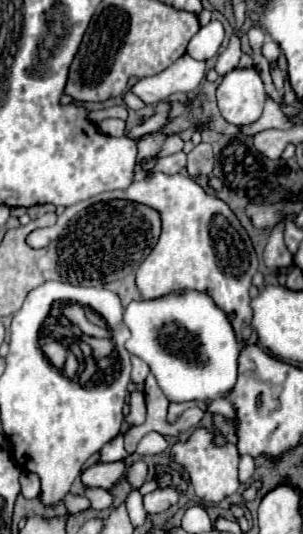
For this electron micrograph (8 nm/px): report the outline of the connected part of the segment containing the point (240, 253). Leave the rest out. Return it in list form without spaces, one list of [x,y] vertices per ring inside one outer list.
[[[157,173],[153,175],[151,181],[141,181],[141,183],[137,181],[123,191],[103,193],[93,199],[81,201],[77,205],[65,207],[59,213],[55,225],[35,229],[33,233],[29,233],[27,243],[35,249],[47,247],[53,239],[59,237],[63,227],[77,211],[89,207],[91,203],[107,201],[107,199],[137,201],[161,213],[161,221],[163,221],[161,239],[151,251],[151,255],[137,269],[137,289],[141,291],[143,299],[171,295],[171,291],[191,291],[191,289],[207,291],[219,309],[223,309],[227,315],[231,313],[235,315],[231,319],[231,325],[235,329],[239,343],[247,341],[253,335],[249,289],[253,285],[251,279],[257,271],[257,255],[253,251],[251,239],[247,231],[241,227],[239,219],[233,215],[233,211],[215,195],[205,193],[205,189],[201,189],[191,177]]]

